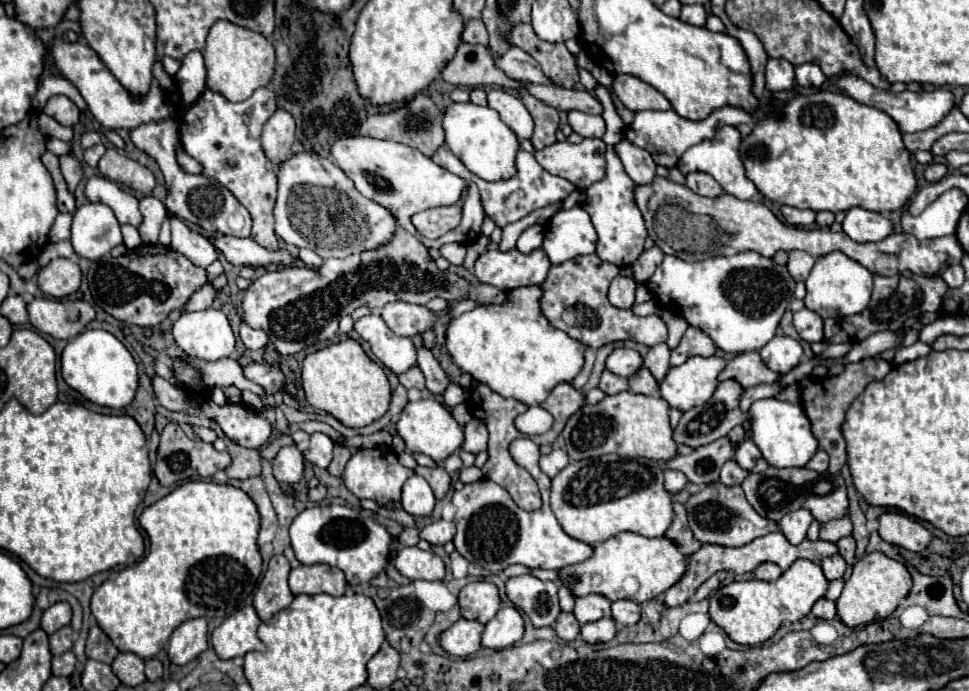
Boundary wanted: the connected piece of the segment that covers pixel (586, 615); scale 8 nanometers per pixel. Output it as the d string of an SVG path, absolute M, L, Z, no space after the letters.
M599 594L581 596L581 598L575 598L573 614L579 624L595 622L599 618L609 618L611 616L611 602Z

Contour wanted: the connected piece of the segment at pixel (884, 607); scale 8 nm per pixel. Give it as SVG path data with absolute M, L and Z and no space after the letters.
M871 552L863 560L853 564L853 572L843 586L841 596L835 600L837 618L849 628L857 628L863 624L871 624L873 620L887 618L893 614L893 610L899 606L899 602L907 596L909 590L911 590L911 576L905 564L891 560L881 552Z

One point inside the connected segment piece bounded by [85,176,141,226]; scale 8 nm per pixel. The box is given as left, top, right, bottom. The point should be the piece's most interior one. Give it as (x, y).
(126, 207)

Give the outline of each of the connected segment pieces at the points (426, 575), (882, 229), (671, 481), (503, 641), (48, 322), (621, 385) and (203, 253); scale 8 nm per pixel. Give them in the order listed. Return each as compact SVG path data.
M401 546L397 550L397 558L393 562L399 574L407 576L409 580L443 580L445 564L443 560L433 554L419 550L417 546Z
M851 208L843 220L843 232L855 242L881 242L893 232L893 224L879 212Z
M665 470L665 490L675 494L679 492L683 486L685 486L685 476L681 472L675 472L675 470Z
M515 606L501 608L493 620L485 624L481 644L485 648L509 648L517 644L523 636L523 618Z
M33 298L27 304L29 322L43 334L61 340L73 340L85 326L95 318L95 310L87 302L75 302L73 310L77 318L69 318L69 310L63 302L51 298Z
M603 372L601 374L601 382L599 382L599 388L605 392L605 394L619 394L623 390L629 390L629 382L627 378L621 378L621 376L615 376L611 372Z
M175 216L171 218L171 248L201 268L207 268L213 260L217 260L215 246L199 232L187 228L185 222Z

